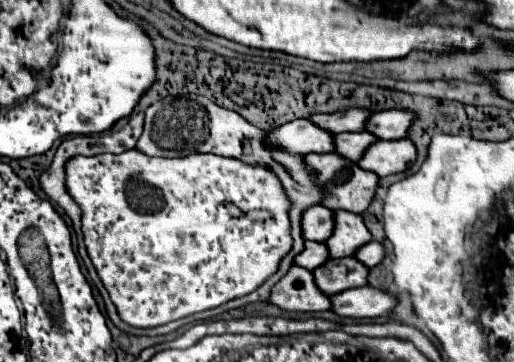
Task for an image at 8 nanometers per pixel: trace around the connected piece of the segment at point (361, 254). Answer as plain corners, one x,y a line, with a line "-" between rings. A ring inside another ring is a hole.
372,240
372,242
364,244
360,250
356,250
354,258
360,260
364,266
372,268
372,266
376,266
384,258
384,248
382,248
382,244
378,244
378,242

